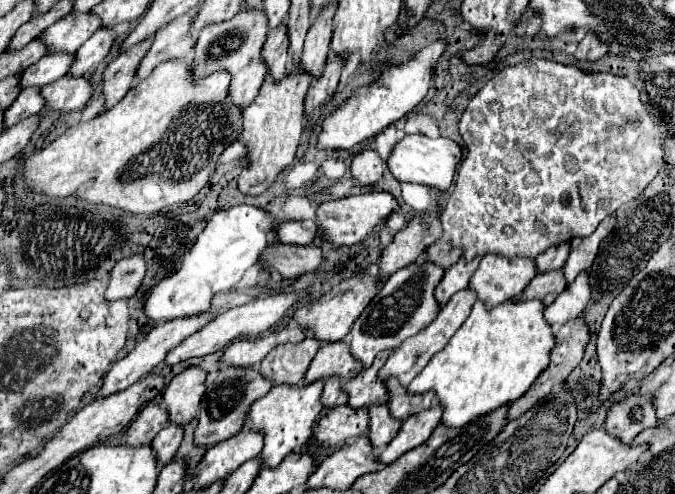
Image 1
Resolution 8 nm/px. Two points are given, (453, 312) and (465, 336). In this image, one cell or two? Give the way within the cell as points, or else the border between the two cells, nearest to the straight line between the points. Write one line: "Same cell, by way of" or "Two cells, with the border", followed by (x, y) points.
Two cells, with the border (406, 387), (415, 379), (417, 374), (423, 371), (429, 360), (437, 352), (445, 348), (453, 334), (461, 328), (464, 321), (469, 317), (476, 301)

